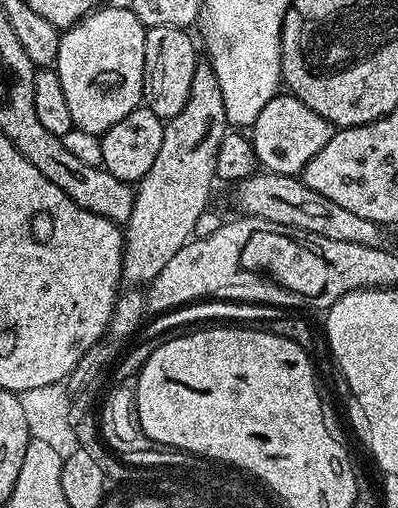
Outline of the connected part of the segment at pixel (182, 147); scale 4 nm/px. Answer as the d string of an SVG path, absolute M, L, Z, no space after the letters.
M206 60L196 63L194 80L190 80L190 96L186 108L178 116L167 119L162 136L162 149L154 160L153 167L137 183L134 208L130 218L124 223L123 272L121 277L132 286L144 286L152 282L154 276L162 272L162 267L185 245L193 235L194 223L202 212L209 207L212 182L216 180L218 144L222 144L224 135L230 127L226 120L226 104L222 104L222 88L218 88L218 76L214 76L212 65Z

